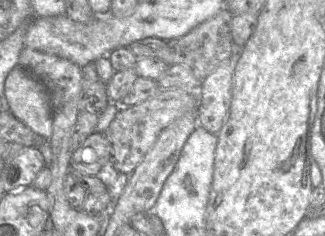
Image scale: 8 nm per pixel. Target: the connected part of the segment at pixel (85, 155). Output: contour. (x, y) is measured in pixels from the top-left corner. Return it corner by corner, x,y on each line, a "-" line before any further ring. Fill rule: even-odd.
95,131
73,152
70,165
85,175
98,176
111,159
110,140
106,133

